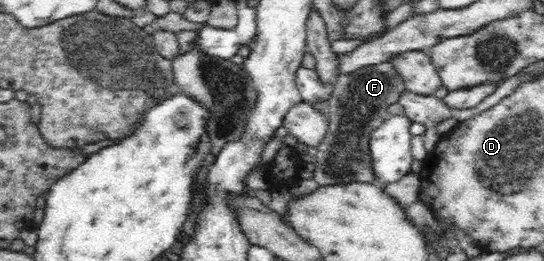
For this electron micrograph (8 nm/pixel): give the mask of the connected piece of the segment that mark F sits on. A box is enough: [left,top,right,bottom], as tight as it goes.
[313,63,405,187]

